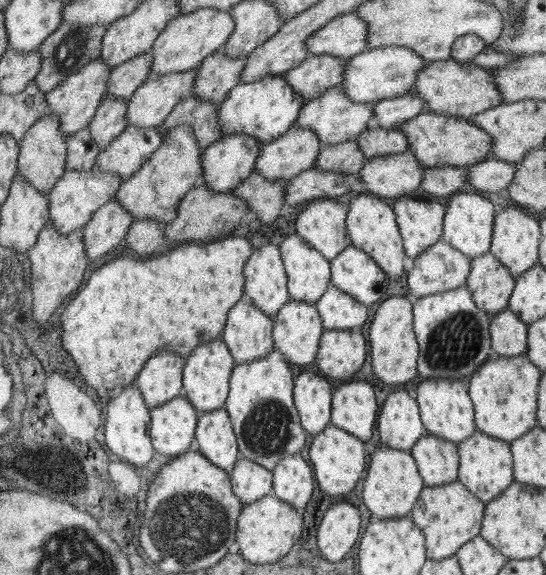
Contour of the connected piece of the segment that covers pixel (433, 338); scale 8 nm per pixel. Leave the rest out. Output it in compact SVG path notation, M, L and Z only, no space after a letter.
M466 287L439 292L430 296L412 298L413 330L421 342L421 357L418 373L424 379L463 379L472 376L490 355L490 334L488 315L476 307L472 294Z

